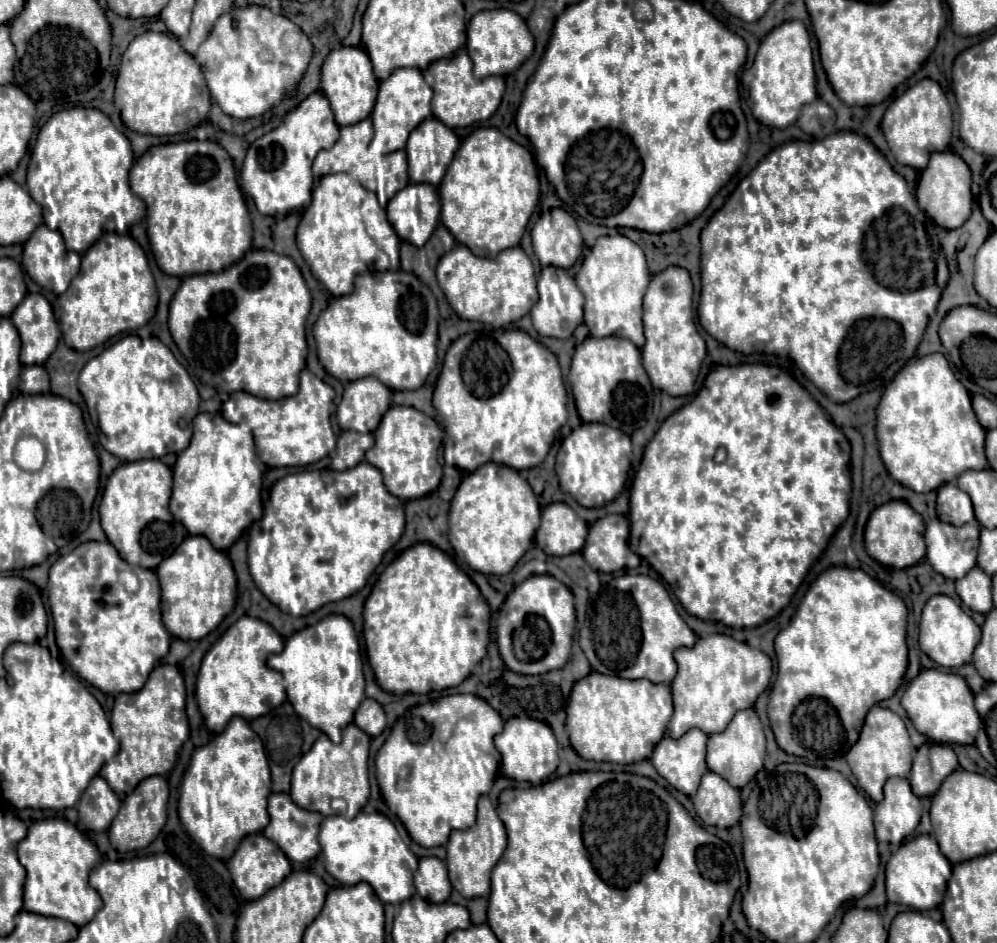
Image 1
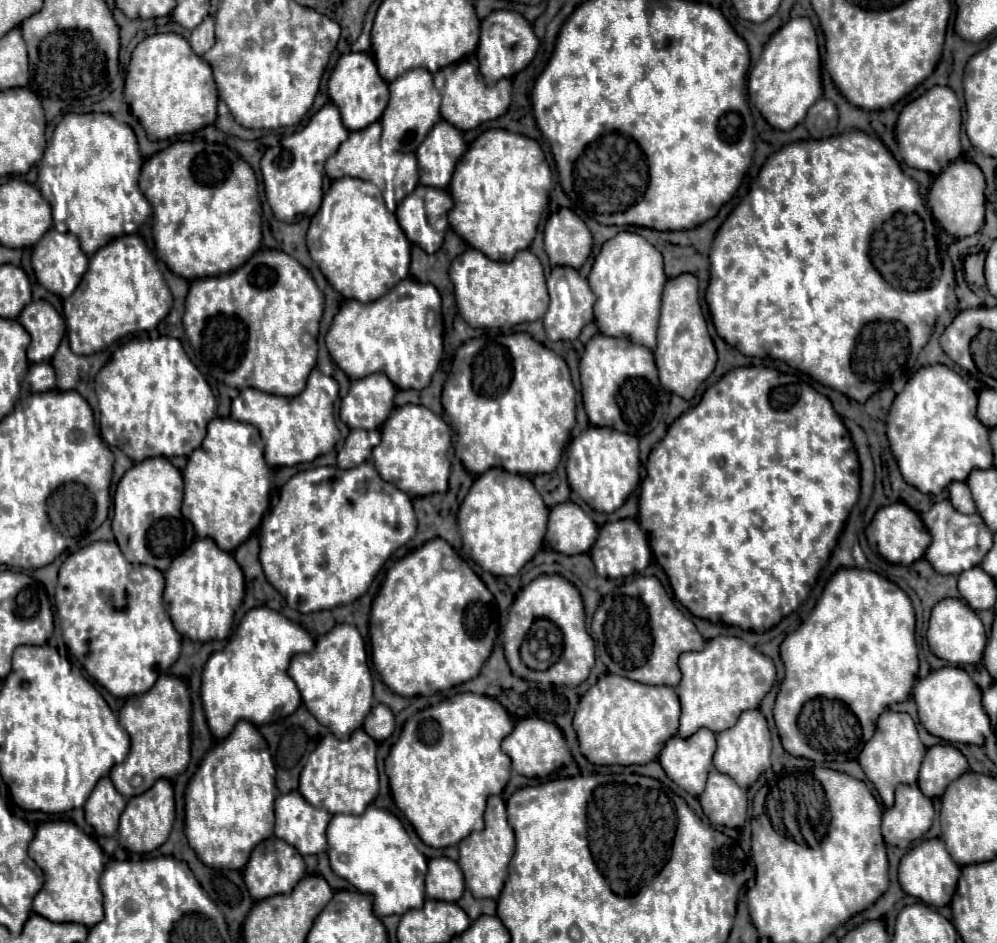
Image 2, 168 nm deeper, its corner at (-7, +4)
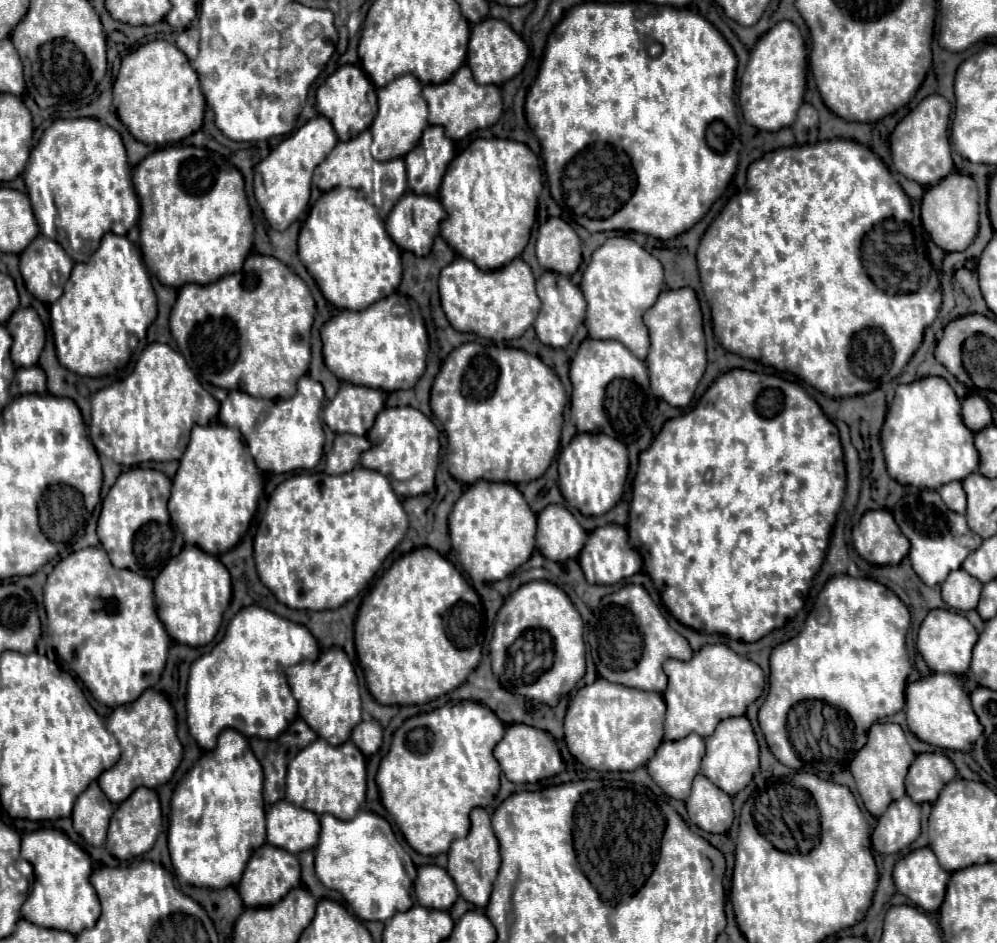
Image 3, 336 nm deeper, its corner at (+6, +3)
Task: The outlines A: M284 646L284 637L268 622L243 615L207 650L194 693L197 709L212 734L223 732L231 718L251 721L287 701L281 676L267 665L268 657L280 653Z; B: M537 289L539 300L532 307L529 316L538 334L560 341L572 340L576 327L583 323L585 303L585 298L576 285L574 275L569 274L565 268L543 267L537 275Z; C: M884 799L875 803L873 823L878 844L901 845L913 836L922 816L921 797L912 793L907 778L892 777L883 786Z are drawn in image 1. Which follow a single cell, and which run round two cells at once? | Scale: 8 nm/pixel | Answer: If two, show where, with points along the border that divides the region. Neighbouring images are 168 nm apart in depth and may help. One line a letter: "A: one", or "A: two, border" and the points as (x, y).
A: one
B: one
C: one

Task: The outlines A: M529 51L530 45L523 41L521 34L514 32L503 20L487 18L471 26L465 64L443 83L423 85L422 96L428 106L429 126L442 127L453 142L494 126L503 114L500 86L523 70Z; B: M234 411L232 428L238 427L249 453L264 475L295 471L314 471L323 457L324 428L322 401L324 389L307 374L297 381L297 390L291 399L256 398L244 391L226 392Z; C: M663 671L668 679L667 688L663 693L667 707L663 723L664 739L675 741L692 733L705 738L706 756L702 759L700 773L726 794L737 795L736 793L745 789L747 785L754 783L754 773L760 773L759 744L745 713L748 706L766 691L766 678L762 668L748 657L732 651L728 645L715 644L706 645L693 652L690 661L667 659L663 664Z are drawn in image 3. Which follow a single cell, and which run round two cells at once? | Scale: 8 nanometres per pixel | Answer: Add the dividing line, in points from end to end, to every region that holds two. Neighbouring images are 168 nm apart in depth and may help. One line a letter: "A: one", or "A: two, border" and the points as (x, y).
A: two, border (465, 64), (479, 84), (496, 84), (499, 87)
B: one
C: two, border (744, 716), (724, 718), (715, 727), (713, 732), (705, 738)

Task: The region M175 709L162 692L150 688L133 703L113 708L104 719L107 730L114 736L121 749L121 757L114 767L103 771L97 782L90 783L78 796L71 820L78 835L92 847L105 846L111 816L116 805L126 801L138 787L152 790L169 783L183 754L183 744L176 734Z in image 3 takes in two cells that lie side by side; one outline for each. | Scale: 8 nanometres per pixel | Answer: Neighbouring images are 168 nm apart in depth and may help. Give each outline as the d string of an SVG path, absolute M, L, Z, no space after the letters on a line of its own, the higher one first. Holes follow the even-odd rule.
M150 688L133 703L113 708L110 715L104 719L107 730L120 746L121 757L114 767L100 774L97 783L114 805L126 801L138 787L156 790L173 778L184 748L176 734L177 720L174 710L162 692Z
M97 782L90 783L78 796L71 820L78 835L92 847L105 846L111 816L116 805L106 798Z

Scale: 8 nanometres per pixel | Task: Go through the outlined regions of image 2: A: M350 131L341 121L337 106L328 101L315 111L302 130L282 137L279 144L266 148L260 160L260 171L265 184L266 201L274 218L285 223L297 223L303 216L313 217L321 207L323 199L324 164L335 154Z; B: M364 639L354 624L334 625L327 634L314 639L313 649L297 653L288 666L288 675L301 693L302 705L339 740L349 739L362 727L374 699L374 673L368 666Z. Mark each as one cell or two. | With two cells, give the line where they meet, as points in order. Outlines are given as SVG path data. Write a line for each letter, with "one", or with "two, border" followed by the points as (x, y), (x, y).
A: one
B: one

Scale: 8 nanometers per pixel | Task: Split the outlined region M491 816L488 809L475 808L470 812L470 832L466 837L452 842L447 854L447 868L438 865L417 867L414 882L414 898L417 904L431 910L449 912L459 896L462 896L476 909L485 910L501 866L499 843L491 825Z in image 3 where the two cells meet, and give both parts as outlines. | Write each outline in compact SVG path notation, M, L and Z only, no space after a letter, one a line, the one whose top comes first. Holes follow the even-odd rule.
M473 809L469 815L470 832L466 837L455 839L447 854L447 870L454 880L459 896L483 911L488 905L501 866L499 843L491 825L491 816L488 809Z
M438 865L417 867L414 892L416 903L431 910L449 912L459 899L457 887L447 868Z

